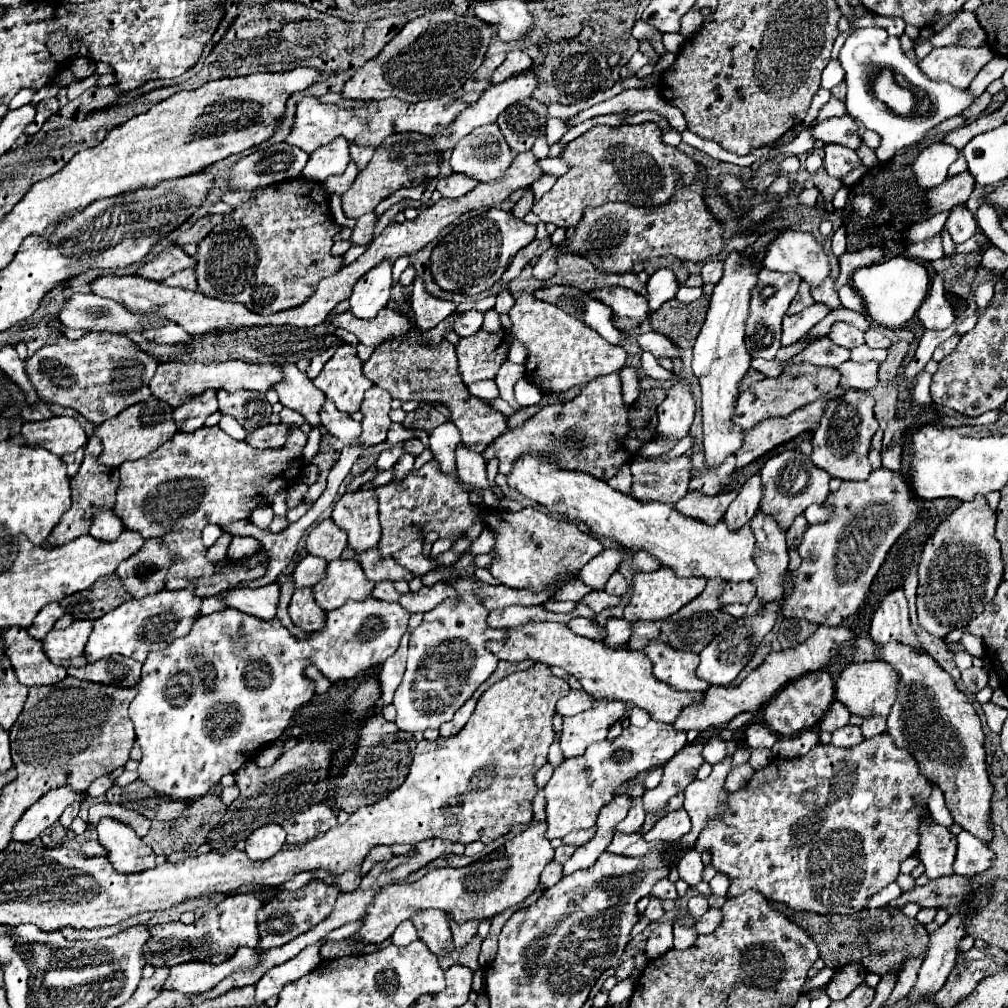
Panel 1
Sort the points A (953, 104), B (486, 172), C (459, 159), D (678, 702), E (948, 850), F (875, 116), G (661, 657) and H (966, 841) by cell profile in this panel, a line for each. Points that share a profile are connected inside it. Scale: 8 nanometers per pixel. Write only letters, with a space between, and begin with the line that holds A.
A F
B C
D
E
G
H

